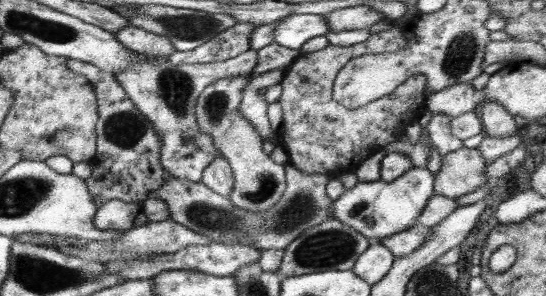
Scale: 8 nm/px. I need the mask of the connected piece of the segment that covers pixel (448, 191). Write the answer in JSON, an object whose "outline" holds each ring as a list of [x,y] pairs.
{"outline":[[[459,148],[442,158],[442,166],[435,173],[434,194],[457,198],[472,193],[487,183],[487,162],[476,149]]]}

